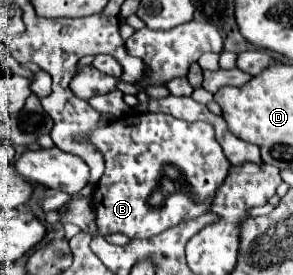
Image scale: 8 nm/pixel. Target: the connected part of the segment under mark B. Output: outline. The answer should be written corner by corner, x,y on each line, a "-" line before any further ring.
139,113
129,121
115,119
95,129
91,141
105,157
105,173
95,193
99,235
123,233
149,239
181,221
209,213
215,191
231,167
209,123
185,123
165,113

